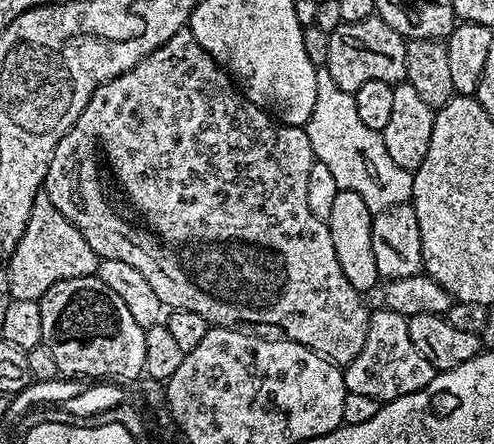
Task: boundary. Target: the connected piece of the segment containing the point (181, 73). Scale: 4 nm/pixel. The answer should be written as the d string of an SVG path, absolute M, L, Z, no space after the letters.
M188 30L172 34L168 42L164 42L152 54L148 54L132 70L104 82L92 94L88 106L76 118L72 130L60 138L56 150L52 154L52 162L48 166L48 174L44 185L44 194L84 234L84 242L92 246L92 250L102 260L128 262L128 266L136 266L140 274L144 274L152 290L156 290L156 298L170 310L192 310L192 314L200 314L211 326L232 328L238 325L271 324L279 328L281 335L288 340L308 346L316 354L326 357L333 364L345 366L360 354L364 346L364 338L368 338L368 322L371 309L366 308L363 293L357 292L344 278L344 270L340 270L340 262L336 262L336 246L332 246L332 234L329 223L316 214L308 206L308 170L314 165L312 142L308 142L305 127L283 124L275 120L269 112L258 108L242 95L230 78L229 72L221 68L215 60L196 42L196 38Z

